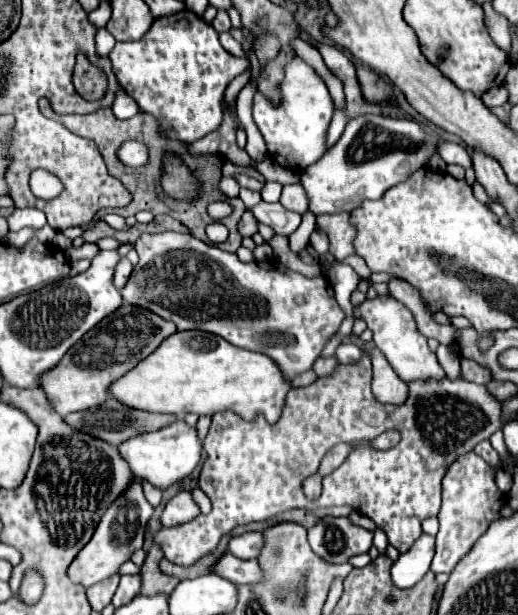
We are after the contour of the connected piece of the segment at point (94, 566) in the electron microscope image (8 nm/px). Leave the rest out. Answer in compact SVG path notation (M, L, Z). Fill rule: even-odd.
M133 478L131 484L125 488L125 492L121 492L113 500L113 504L107 508L101 522L97 524L97 530L95 530L93 538L89 540L89 544L77 554L77 558L69 566L69 578L73 582L89 588L89 586L109 578L111 574L115 574L117 568L125 560L129 560L135 550L143 548L145 528L147 528L147 522L151 520L151 516L153 516L153 506L147 502L147 498L143 494L141 480Z

